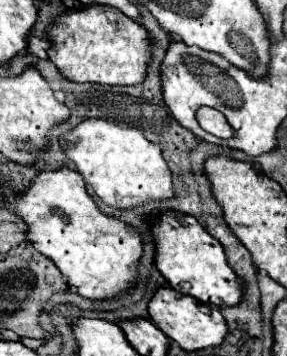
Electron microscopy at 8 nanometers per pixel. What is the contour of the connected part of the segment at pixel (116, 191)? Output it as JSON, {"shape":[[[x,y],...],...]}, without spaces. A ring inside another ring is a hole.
{"shape":[[[84,120],[80,126],[70,130],[64,136],[64,152],[66,156],[76,164],[76,170],[84,176],[86,184],[90,184],[96,192],[96,196],[120,210],[142,206],[148,200],[168,200],[174,198],[174,186],[172,186],[172,170],[162,158],[162,150],[158,144],[144,138],[144,134],[136,128],[120,128],[106,120]]]}

